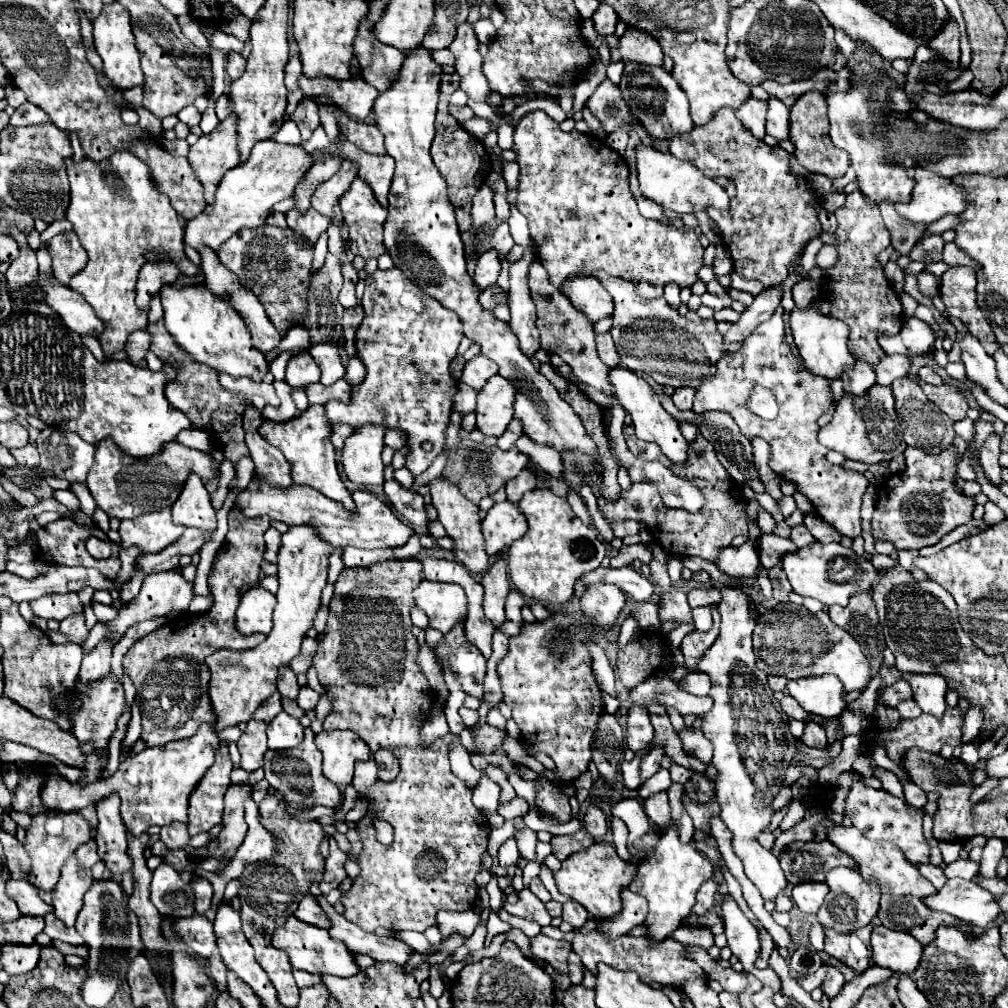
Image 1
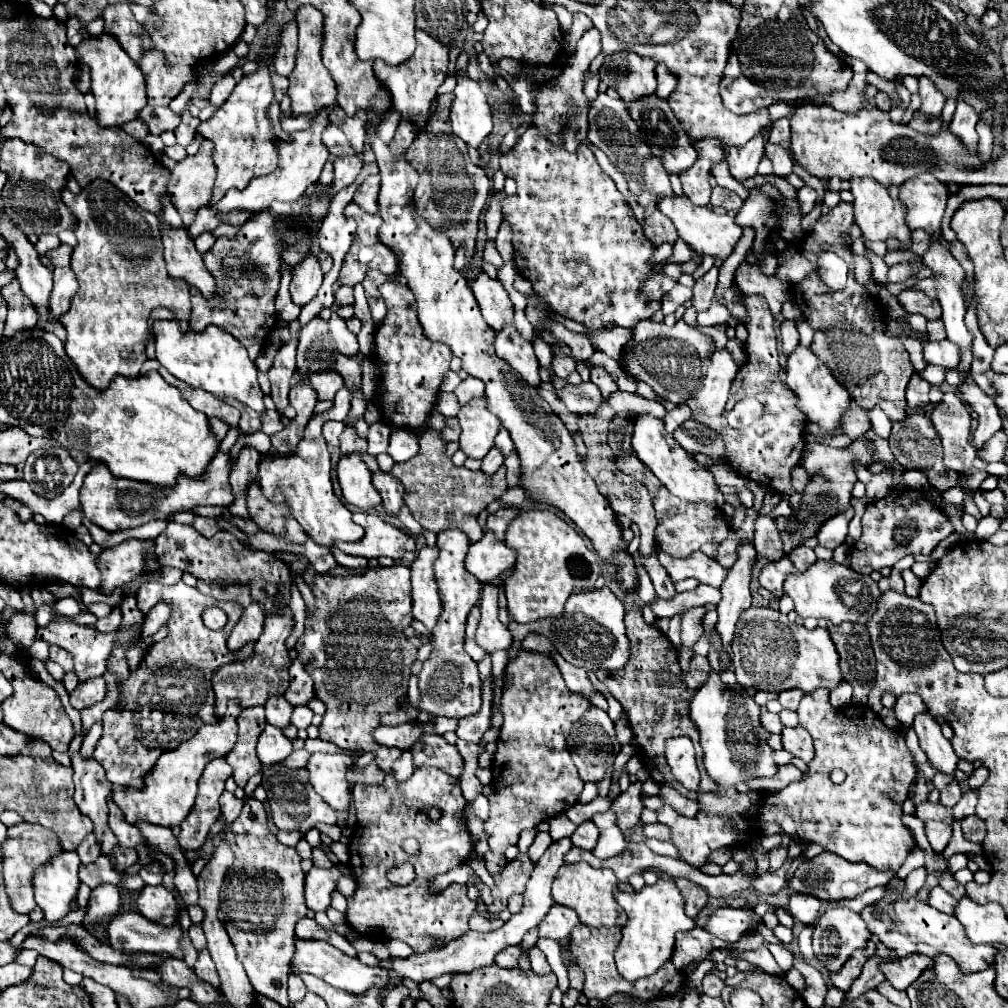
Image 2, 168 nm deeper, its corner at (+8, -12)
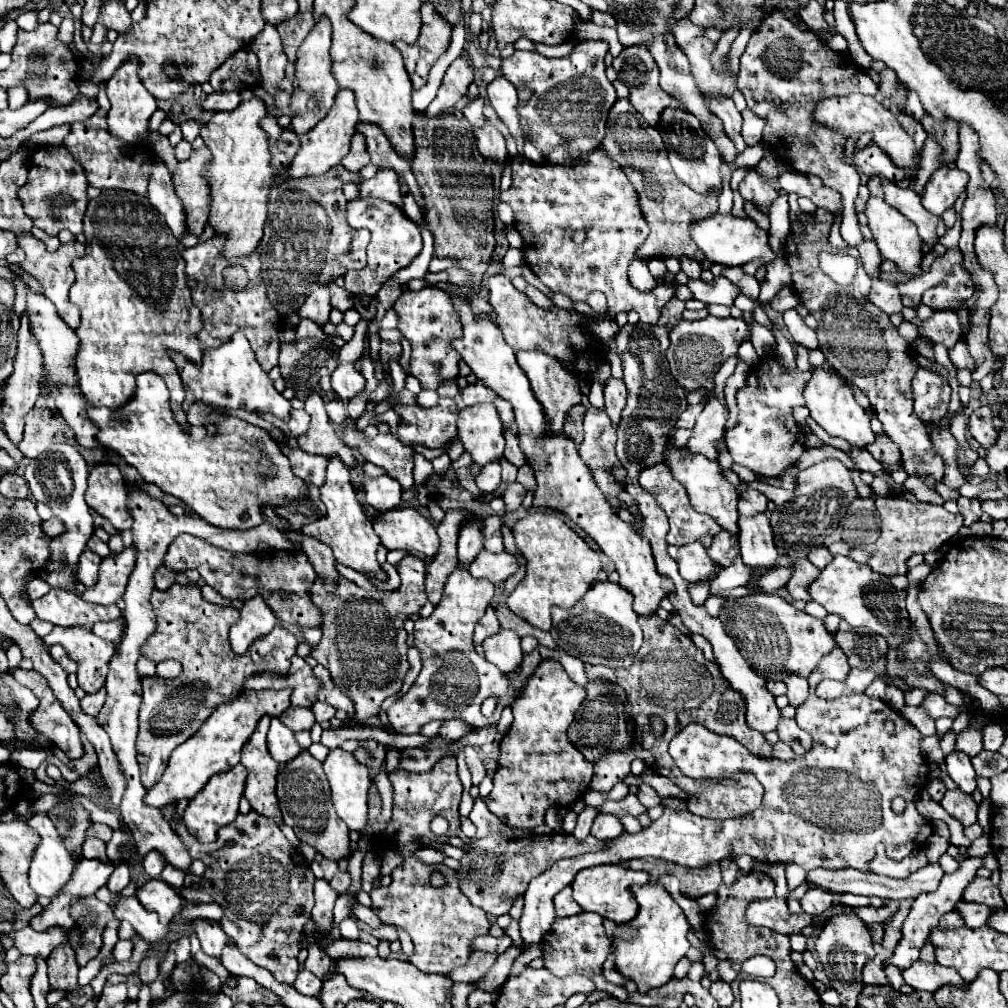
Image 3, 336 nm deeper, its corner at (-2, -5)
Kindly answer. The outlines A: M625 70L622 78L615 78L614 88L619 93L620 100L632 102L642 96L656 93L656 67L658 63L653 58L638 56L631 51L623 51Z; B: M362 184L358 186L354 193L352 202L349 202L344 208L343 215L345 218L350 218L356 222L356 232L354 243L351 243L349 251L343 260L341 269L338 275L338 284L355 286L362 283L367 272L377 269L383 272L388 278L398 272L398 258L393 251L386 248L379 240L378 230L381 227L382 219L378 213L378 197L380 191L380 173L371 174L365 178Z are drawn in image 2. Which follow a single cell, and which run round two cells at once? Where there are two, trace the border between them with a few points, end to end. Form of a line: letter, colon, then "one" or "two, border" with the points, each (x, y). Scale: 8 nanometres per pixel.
A: one
B: two, border (352, 201), (364, 211), (376, 214)

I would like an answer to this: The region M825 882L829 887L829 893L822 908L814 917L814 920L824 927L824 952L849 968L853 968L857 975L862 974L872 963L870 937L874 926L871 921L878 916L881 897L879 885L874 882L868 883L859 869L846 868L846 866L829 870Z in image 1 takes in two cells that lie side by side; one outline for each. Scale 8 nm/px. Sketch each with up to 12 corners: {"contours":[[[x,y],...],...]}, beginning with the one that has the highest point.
{"contours":[[[859,869],[829,870],[814,917],[849,934],[878,916],[881,891]],[[868,924],[824,928],[827,955],[862,974],[872,963]]]}

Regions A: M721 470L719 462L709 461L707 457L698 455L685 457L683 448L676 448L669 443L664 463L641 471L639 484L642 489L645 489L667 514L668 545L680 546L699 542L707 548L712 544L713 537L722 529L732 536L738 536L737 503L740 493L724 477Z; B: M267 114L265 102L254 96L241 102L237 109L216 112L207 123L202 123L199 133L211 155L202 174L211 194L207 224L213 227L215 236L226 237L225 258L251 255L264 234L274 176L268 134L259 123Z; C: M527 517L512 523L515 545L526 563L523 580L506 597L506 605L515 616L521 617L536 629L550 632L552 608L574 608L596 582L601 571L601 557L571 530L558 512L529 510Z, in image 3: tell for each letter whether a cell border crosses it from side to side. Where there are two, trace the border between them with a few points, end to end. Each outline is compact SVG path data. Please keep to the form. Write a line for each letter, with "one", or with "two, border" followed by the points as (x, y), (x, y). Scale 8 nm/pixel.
A: two, border (664, 463), (672, 476), (684, 488), (688, 501), (699, 512), (708, 514), (722, 528)
B: one
C: one

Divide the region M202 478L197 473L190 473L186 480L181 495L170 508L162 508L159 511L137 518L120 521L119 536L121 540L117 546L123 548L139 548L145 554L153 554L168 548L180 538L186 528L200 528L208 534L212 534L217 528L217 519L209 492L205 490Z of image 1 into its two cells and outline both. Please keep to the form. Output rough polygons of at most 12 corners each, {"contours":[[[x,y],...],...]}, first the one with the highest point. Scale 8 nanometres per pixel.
{"contours":[[[190,473],[172,521],[212,534],[217,519],[202,478]],[[171,507],[120,521],[117,546],[153,554],[168,548],[186,527]]]}

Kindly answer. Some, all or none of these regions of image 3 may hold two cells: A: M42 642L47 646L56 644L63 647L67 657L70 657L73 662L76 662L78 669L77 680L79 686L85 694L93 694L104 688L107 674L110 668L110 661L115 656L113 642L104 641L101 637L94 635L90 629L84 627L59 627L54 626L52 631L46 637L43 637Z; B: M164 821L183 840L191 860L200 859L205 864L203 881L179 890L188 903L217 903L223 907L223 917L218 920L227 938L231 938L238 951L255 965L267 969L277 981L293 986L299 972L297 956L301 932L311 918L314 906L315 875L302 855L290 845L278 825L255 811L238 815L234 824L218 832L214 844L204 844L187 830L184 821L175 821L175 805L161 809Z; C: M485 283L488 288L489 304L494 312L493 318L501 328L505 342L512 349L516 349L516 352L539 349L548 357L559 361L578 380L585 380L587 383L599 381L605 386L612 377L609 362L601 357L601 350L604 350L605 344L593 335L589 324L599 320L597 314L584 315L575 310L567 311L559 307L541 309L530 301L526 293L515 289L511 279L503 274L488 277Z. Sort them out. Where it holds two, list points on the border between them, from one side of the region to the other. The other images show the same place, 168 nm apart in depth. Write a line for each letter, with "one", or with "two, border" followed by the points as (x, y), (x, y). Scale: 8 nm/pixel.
A: one
B: one
C: one

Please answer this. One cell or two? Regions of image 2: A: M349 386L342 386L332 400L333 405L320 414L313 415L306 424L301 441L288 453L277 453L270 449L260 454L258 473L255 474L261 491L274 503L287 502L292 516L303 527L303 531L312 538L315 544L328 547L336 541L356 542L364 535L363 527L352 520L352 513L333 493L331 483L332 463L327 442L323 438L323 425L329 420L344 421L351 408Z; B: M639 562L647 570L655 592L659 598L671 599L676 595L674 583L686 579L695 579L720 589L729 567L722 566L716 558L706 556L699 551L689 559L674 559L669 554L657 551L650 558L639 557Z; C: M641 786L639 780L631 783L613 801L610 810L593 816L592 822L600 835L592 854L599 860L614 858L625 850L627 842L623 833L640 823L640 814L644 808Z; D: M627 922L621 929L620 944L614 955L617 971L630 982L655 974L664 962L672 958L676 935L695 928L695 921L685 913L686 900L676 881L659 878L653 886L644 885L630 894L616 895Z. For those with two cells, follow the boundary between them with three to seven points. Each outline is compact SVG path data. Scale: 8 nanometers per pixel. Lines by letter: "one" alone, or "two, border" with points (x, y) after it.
A: one
B: two, border (656, 553), (657, 561), (673, 583)
C: two, border (611, 808), (616, 816), (616, 825), (623, 831)
D: one

